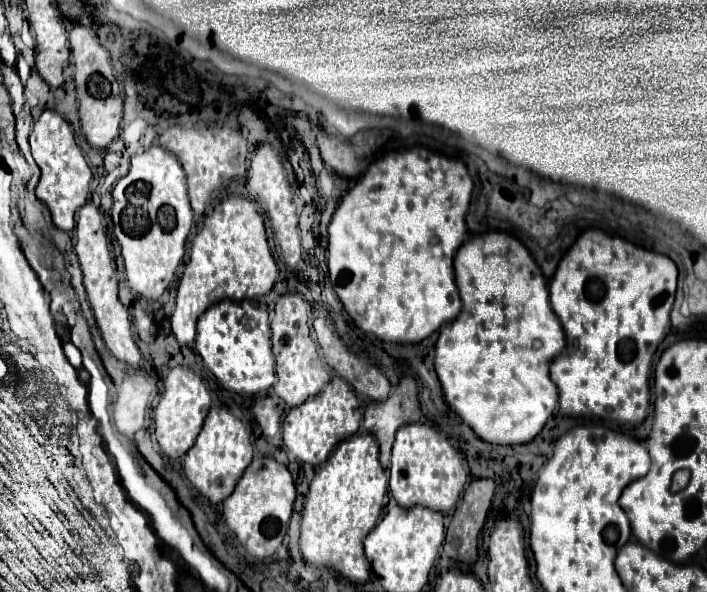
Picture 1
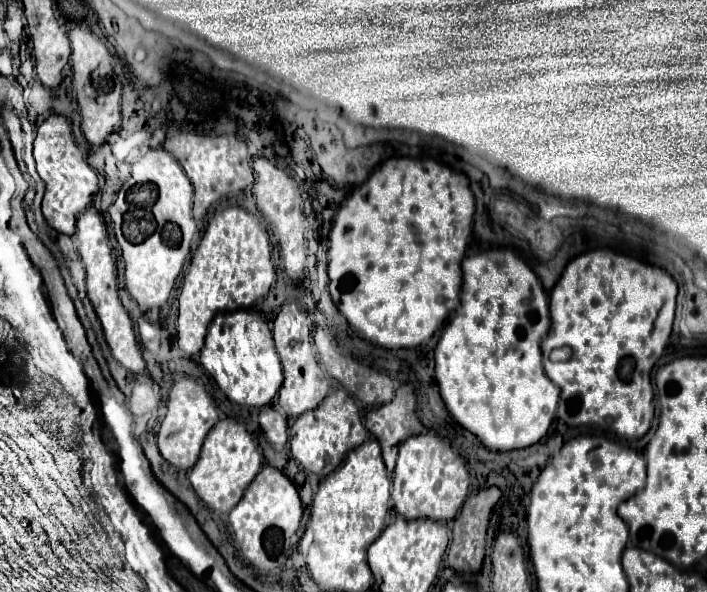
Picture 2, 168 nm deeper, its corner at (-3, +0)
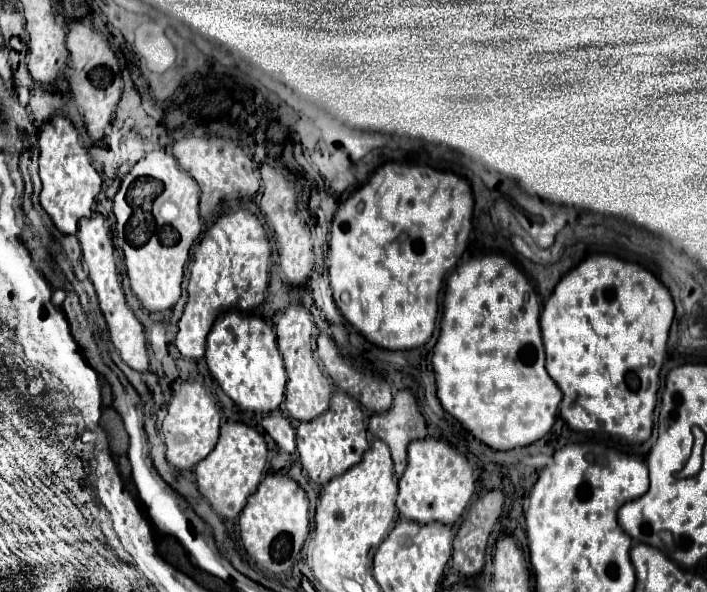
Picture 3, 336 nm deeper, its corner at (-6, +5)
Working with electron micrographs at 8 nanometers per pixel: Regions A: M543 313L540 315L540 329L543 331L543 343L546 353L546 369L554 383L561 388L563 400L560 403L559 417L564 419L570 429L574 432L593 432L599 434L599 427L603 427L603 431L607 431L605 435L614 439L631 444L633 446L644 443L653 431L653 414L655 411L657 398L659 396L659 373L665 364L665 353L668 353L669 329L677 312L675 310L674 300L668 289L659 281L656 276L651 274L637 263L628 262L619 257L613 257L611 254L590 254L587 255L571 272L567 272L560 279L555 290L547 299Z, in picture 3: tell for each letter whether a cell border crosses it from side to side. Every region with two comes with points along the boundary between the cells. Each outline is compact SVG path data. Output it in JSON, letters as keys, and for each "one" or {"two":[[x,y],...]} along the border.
{"A":"one"}

